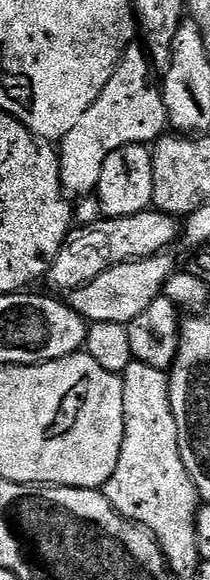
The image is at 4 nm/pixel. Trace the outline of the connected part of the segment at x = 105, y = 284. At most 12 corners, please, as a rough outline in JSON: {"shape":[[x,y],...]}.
{"shape":[[171,254],[106,269],[67,292],[89,324],[127,325],[161,298]]}

